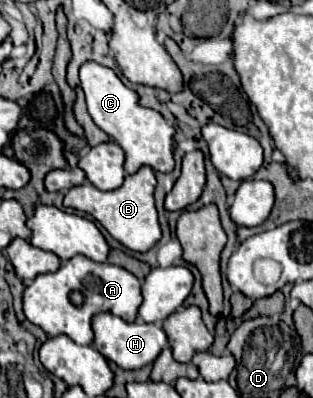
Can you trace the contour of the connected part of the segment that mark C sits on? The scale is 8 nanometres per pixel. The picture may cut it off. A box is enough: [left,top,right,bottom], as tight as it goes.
[80,62,174,174]

